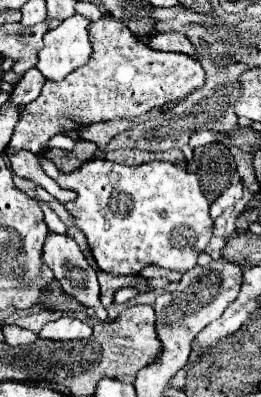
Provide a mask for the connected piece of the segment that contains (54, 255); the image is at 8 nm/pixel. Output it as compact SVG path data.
M52 232L48 238L46 238L46 244L44 244L44 264L54 272L56 280L62 284L62 288L72 294L78 302L82 302L86 308L92 308L96 312L96 316L100 320L106 320L106 310L104 306L100 304L98 296L100 296L100 286L98 286L98 280L96 280L96 272L92 270L92 266L88 264L86 256L82 254L78 242L68 236L68 234L56 234Z

